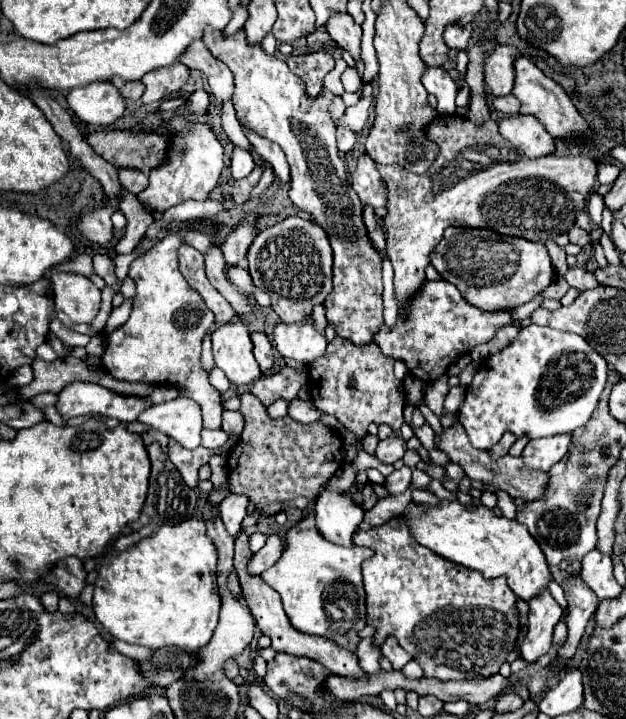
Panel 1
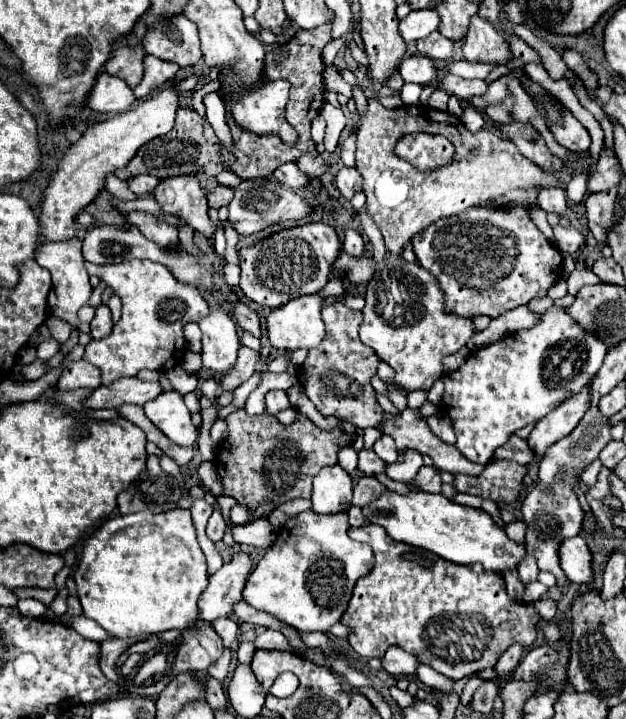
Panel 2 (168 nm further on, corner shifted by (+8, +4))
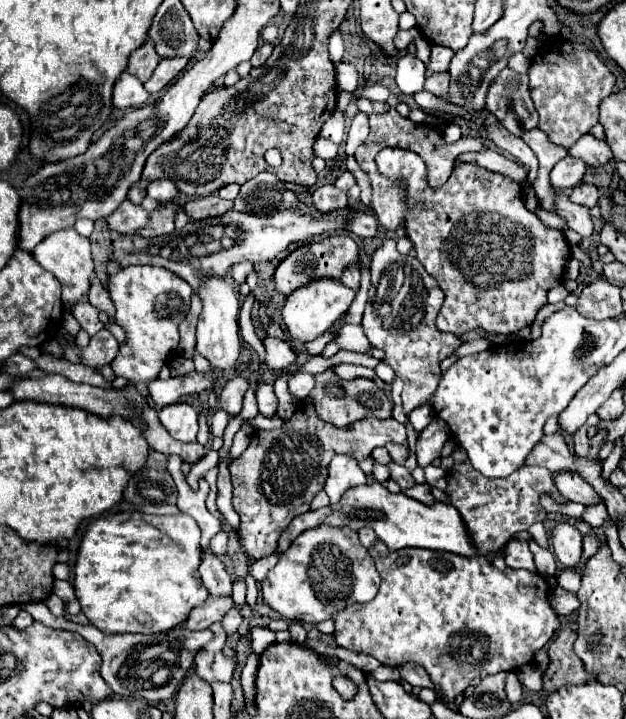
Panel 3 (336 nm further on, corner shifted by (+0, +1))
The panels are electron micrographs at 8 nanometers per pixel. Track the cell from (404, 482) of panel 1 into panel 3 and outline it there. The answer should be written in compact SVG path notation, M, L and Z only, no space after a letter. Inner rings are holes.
M435 417L421 433L417 439L417 447L415 447L415 455L417 455L417 465L419 467L427 467L431 465L439 455L441 449L445 445L445 441L449 439L449 431L447 431L447 423L443 423L443 419Z

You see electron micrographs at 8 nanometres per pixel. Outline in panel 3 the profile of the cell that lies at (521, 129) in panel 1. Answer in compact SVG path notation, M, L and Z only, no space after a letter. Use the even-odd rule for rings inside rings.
M567 155L567 159L563 159L563 165L553 167L551 185L555 189L571 189L571 187L581 183L581 177L583 177L585 169L587 169L587 165L581 159L575 159L575 157Z

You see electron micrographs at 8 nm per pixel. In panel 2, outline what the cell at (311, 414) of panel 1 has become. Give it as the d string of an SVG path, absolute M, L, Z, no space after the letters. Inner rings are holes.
M271 390L265 394L265 410L269 414L277 414L287 408L291 408L291 406L289 406L289 398L283 390Z

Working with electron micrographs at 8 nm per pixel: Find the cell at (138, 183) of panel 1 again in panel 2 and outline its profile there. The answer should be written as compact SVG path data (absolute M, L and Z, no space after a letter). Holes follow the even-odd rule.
M141 174L141 176L135 176L129 182L129 188L137 194L137 196L143 196L143 194L151 194L157 184L159 184L159 178L157 176L149 176L149 174Z

